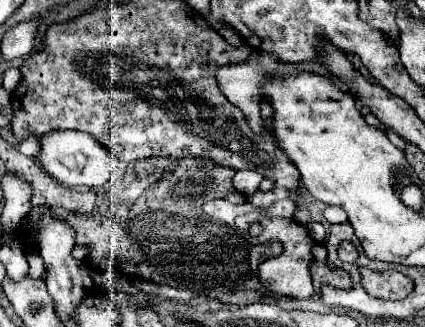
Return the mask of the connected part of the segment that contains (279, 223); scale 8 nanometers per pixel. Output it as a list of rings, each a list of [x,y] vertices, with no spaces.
[[[262,217],[260,225],[264,227],[262,241],[282,241],[282,245],[284,245],[284,253],[282,255],[260,263],[258,277],[260,277],[262,285],[266,285],[276,295],[286,295],[286,297],[294,297],[294,299],[312,297],[314,287],[312,287],[310,263],[314,263],[312,249],[316,245],[316,241],[310,237],[308,229],[304,225],[298,225],[292,219],[284,219],[284,217],[272,217],[272,219],[270,217]]]

